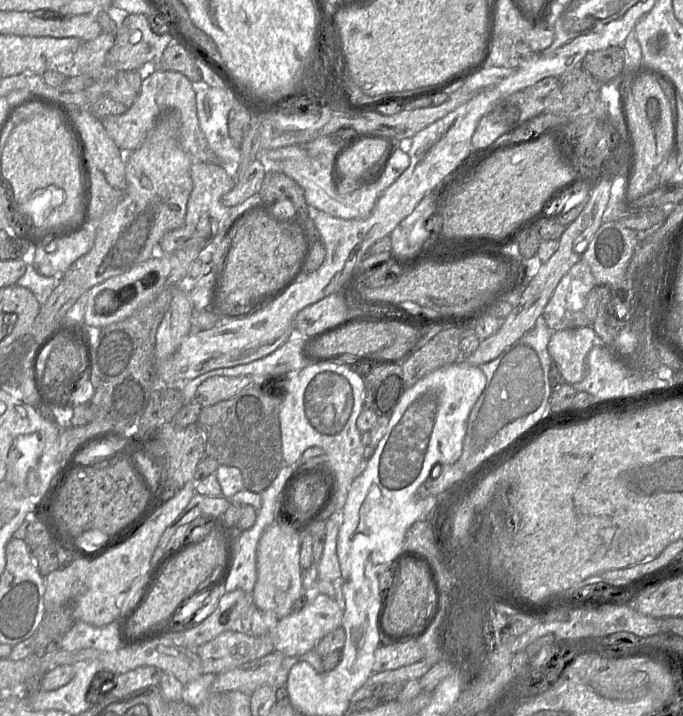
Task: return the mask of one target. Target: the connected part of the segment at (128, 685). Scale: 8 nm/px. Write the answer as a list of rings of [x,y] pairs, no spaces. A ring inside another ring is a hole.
[[[140,666],[124,673],[114,674],[113,679],[105,682],[113,683],[112,687],[108,689],[108,694],[122,698],[139,689],[159,686],[162,672],[155,666]]]

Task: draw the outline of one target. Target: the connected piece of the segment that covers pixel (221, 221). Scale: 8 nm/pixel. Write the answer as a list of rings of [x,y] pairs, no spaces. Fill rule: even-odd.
[[[193,161],[190,167],[193,188],[187,202],[185,221],[182,226],[162,237],[159,245],[163,254],[171,254],[188,247],[204,248],[209,243],[221,244],[226,234],[231,231],[233,224],[244,214],[241,212],[231,219],[231,207],[221,202],[222,197],[236,184],[233,169],[235,168],[223,166],[220,163]]]

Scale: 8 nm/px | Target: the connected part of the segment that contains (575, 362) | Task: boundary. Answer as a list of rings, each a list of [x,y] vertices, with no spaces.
[[[592,326],[552,333],[548,352],[561,371],[565,383],[574,385],[587,376],[587,355],[597,343],[598,337]]]

